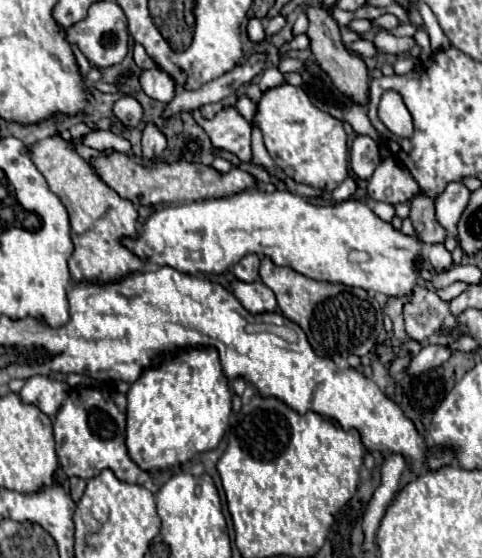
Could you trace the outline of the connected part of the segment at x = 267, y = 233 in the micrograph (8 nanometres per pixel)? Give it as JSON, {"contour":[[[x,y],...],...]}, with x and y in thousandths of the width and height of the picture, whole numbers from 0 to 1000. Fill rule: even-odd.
{"contour":[[[517,341],[488,348],[479,355],[342,369],[301,394],[293,416],[280,427],[251,427],[251,437],[293,466],[330,477],[346,473],[380,491],[409,491],[409,487],[467,491],[504,459],[546,455],[562,462],[566,473],[600,477],[637,498],[687,509],[741,513],[753,520],[778,520],[803,530],[832,530],[832,527],[853,530],[853,520],[865,509],[865,491],[853,470],[873,459],[878,441],[865,427],[815,412],[815,405],[795,398],[782,384],[774,384],[774,376],[757,362],[716,358],[703,366],[658,369],[637,362],[629,351],[604,348],[595,341],[566,348],[546,341]]]}

